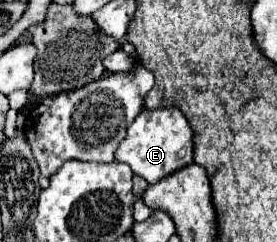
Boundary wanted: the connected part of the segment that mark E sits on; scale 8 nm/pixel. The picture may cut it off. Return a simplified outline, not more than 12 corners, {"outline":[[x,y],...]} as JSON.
{"outline":[[176,107],[142,111],[114,161],[150,185],[192,163]]}

